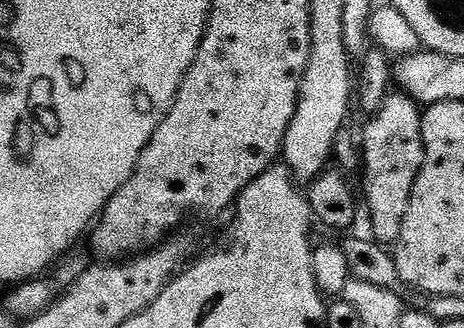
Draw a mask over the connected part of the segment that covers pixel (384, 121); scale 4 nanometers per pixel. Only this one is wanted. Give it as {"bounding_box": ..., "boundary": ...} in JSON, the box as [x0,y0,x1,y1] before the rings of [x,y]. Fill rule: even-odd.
{"bounding_box":[363,94,425,246],"boundary":[[[390,94],[385,97],[385,104],[382,106],[382,108],[380,108],[379,111],[376,112],[372,117],[372,119],[370,119],[373,121],[371,121],[370,124],[365,128],[365,148],[363,144],[363,168],[365,164],[365,196],[363,192],[363,200],[364,203],[365,200],[367,203],[369,203],[369,224],[371,227],[373,227],[373,233],[371,233],[372,239],[382,246],[396,245],[399,234],[403,230],[403,218],[407,214],[407,206],[411,202],[411,194],[413,193],[413,187],[415,186],[415,178],[419,174],[419,170],[421,169],[421,167],[423,166],[423,162],[425,161],[425,142],[424,136],[421,133],[422,117],[422,109],[419,107],[416,100],[413,100],[411,99],[411,97],[404,94]]]}

